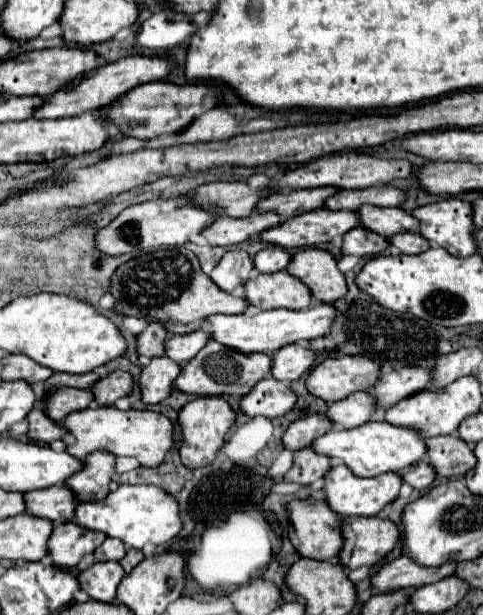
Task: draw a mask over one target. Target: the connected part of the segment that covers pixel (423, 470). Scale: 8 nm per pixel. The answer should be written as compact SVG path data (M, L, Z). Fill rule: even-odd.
M418 461L418 463L414 463L410 469L404 469L404 471L400 473L400 477L402 477L404 483L408 483L408 485L414 487L414 489L426 489L426 487L430 487L432 481L436 479L434 469L432 469L426 461Z

